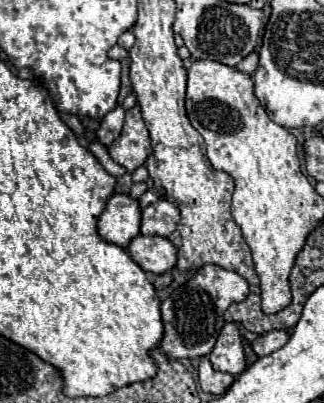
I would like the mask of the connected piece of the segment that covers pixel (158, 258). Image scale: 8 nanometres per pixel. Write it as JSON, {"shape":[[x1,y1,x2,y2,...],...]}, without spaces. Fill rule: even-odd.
{"shape":[[138,235,128,245,128,253,146,273,162,275,176,265,178,249,166,237]]}

